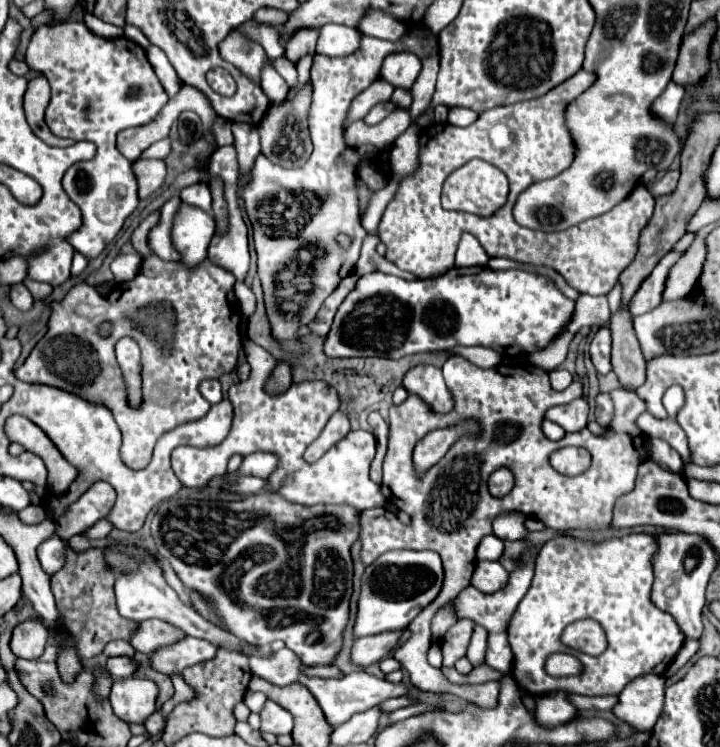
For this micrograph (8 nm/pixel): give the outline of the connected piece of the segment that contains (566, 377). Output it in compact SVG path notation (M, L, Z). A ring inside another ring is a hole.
M554 369L548 375L550 375L550 385L556 391L562 391L562 389L566 389L572 383L572 375L566 369Z

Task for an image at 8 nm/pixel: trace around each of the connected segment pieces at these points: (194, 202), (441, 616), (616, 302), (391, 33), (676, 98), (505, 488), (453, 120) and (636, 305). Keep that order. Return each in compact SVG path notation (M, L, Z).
M196 183L196 185L184 187L180 191L180 199L186 205L198 207L198 209L202 209L206 213L212 213L212 195L210 195L210 189L204 183Z
M448 603L448 605L442 607L442 609L436 613L436 617L432 619L432 637L434 637L434 639L440 639L440 637L446 633L446 629L450 629L456 621L458 621L458 619L456 619L456 615L454 615L452 603Z
M617 283L613 289L607 294L610 309L618 311L622 304L622 287Z
M372 9L372 13L364 15L364 21L360 21L360 25L356 29L360 29L362 35L396 41L398 37L402 37L406 33L408 25L400 25L400 21L396 21L396 17L388 17L388 13L376 13L376 9Z
M670 81L670 85L666 87L666 91L652 105L654 115L660 117L660 119L664 119L664 121L668 121L668 123L674 123L682 97L684 97L684 89L680 85L676 85L674 81Z
M498 469L488 479L488 489L494 497L508 495L512 487L514 487L514 475L508 469Z
M450 109L448 113L448 123L456 125L456 127L466 127L472 125L476 121L478 113L474 113L472 109Z
M670 251L662 257L662 261L652 271L652 275L642 283L638 297L632 297L632 303L630 303L630 313L634 317L648 313L662 303L662 293L664 293L664 287L666 287L669 270L680 257L682 257L682 253Z

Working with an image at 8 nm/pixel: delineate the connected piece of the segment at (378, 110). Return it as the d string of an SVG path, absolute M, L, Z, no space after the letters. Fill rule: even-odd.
M378 103L378 105L374 105L372 109L370 109L370 113L364 117L364 123L366 125L376 125L378 121L382 121L390 111L394 111L396 109L396 105L394 103Z

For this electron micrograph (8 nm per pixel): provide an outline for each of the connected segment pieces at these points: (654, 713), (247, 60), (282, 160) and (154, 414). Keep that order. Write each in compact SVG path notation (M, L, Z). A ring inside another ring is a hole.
M642 675L626 685L618 695L614 713L618 719L630 723L636 731L652 731L664 705L664 685L662 675Z
M234 29L224 39L224 43L220 43L220 55L258 84L260 71L269 62L262 45L256 41L250 41L240 29Z
M311 82L304 83L292 99L280 101L276 107L270 107L264 115L264 119L258 125L260 139L262 139L262 153L280 167L302 167L310 153L310 133L308 133L308 110L312 99Z
M142 245L142 271L132 281L120 283L108 297L98 295L88 283L78 283L70 289L70 327L50 327L48 321L46 335L16 371L16 377L26 383L52 385L80 395L86 401L106 405L122 431L122 461L130 469L144 469L162 433L208 413L210 403L198 393L200 381L220 377L236 367L236 357L242 347L242 311L234 295L234 283L236 279L228 269L220 269L208 259L204 259L204 265L188 269L182 261L162 261L148 245ZM158 303L168 303L170 319L174 319L170 349L162 349L160 343L134 325L142 309L152 309ZM102 323L114 327L108 337L98 335ZM122 337L134 337L142 349L142 403L138 407L128 403L124 379L114 357L114 345Z

